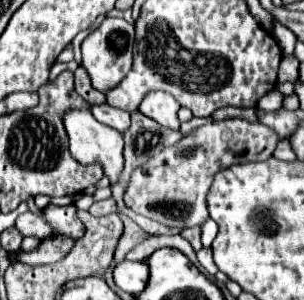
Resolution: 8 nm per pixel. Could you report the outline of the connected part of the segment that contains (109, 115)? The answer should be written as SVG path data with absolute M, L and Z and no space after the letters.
M108 103L94 105L94 107L92 107L92 115L94 115L100 123L104 123L104 125L108 125L108 127L120 131L120 133L124 133L124 131L130 127L130 113L126 113L126 111L122 111L122 109L114 109L114 107L108 105Z

